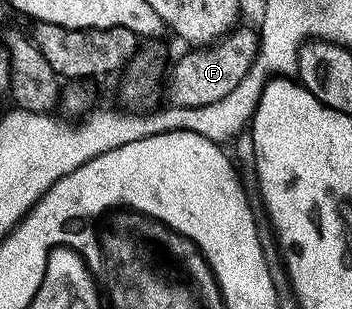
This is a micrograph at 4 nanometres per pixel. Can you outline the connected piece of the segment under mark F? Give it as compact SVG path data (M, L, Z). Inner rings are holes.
M244 25L231 30L225 37L219 38L213 46L203 46L189 50L188 54L182 56L174 65L171 66L166 79L166 92L168 91L170 99L169 104L178 106L202 106L210 103L216 103L223 100L226 95L234 91L240 85L242 79L246 77L253 63L257 59L260 51L260 34L257 28L244 27Z

